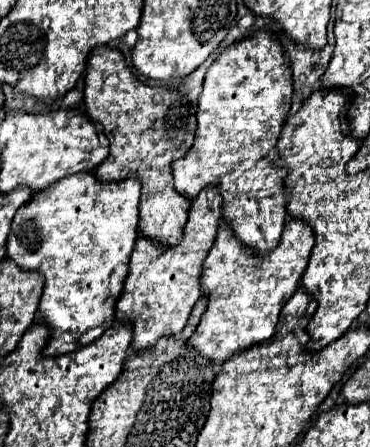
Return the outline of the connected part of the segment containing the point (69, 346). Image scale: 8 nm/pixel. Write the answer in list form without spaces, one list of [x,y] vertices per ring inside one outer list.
[[[87,171],[55,181],[17,209],[7,239],[7,257],[45,277],[37,319],[49,327],[51,339],[43,355],[77,351],[113,325],[115,303],[121,297],[129,255],[137,241],[139,195],[137,175],[119,183],[103,183]]]

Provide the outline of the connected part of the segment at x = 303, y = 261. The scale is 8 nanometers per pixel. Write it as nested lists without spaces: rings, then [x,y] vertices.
[[[291,217],[279,245],[261,257],[249,251],[249,247],[233,235],[233,229],[221,221],[215,245],[203,263],[201,277],[203,293],[209,295],[209,307],[189,339],[189,345],[213,361],[227,361],[235,353],[269,339],[275,333],[283,305],[299,287],[313,245],[315,233],[311,225],[299,217]]]

